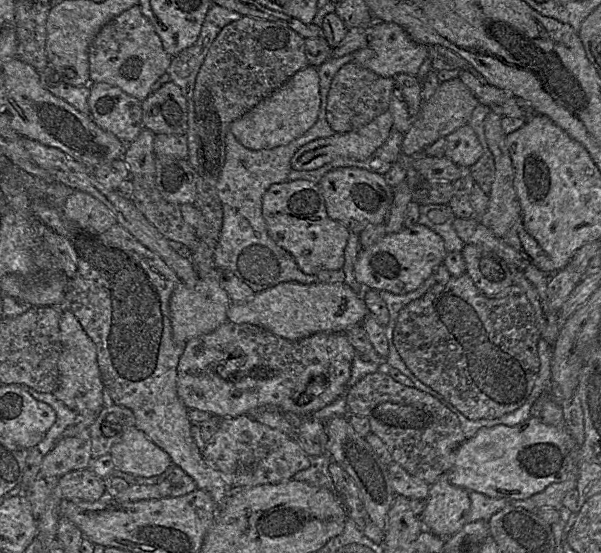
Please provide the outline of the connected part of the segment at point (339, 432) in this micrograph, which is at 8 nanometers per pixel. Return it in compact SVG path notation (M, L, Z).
M347 416L330 418L324 422L324 427L328 436L326 453L353 479L370 519L385 533L387 513L396 496L388 474L388 466L380 460L365 438L354 430Z

